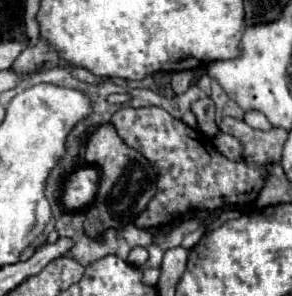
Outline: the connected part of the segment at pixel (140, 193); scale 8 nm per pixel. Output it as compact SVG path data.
M111 124L99 126L87 142L85 164L99 170L99 188L95 200L85 210L83 230L89 238L101 240L101 236L113 228L121 230L127 224L133 224L135 218L147 208L149 200L157 194L157 180L151 164L137 150L123 144Z

